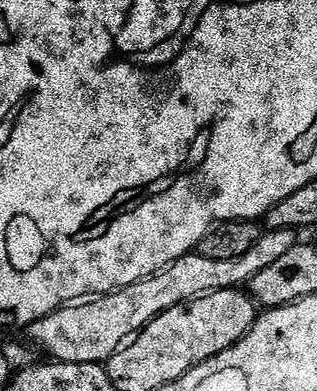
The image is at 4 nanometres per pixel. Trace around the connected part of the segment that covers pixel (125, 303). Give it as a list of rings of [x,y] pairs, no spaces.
[[[265,229],[258,244],[254,244],[246,256],[238,256],[238,260],[206,260],[206,256],[198,252],[190,253],[152,278],[143,278],[141,282],[115,290],[112,294],[92,296],[75,304],[61,306],[50,312],[50,316],[42,316],[42,320],[31,322],[26,328],[27,341],[37,351],[45,350],[49,359],[58,362],[107,363],[120,351],[121,346],[149,326],[162,312],[219,290],[231,290],[251,283],[262,268],[286,256],[286,252],[297,244],[298,234],[295,230]]]

